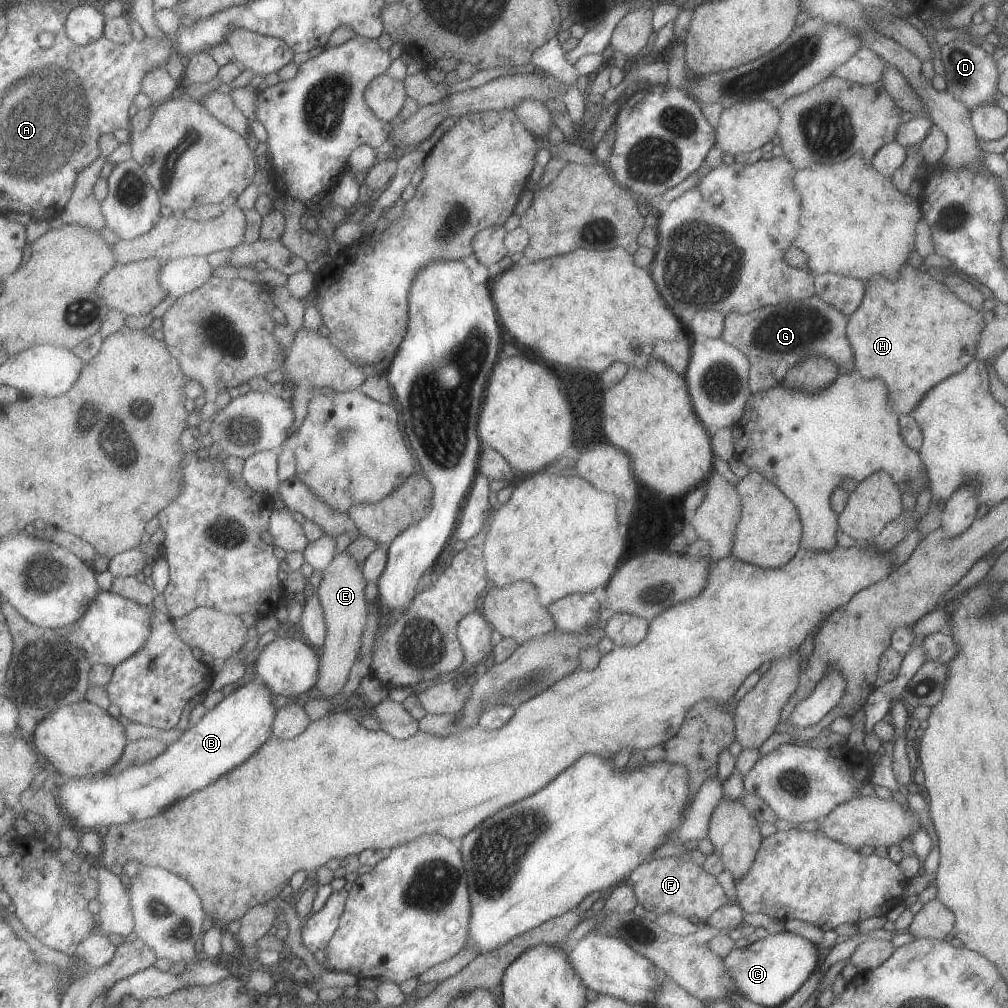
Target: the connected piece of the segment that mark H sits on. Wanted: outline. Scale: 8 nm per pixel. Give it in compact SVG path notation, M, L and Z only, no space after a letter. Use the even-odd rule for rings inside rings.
M906 263L901 268L898 280L892 282L886 277L867 282L863 301L858 310L849 316L847 335L853 348L855 372L863 379L880 376L889 390L889 405L896 414L908 414L924 398L924 395L951 374L964 370L975 358L981 330L985 325L981 312L974 311L960 300L946 284L932 278L926 270ZM920 286L930 286L926 292L926 304L920 304Z

